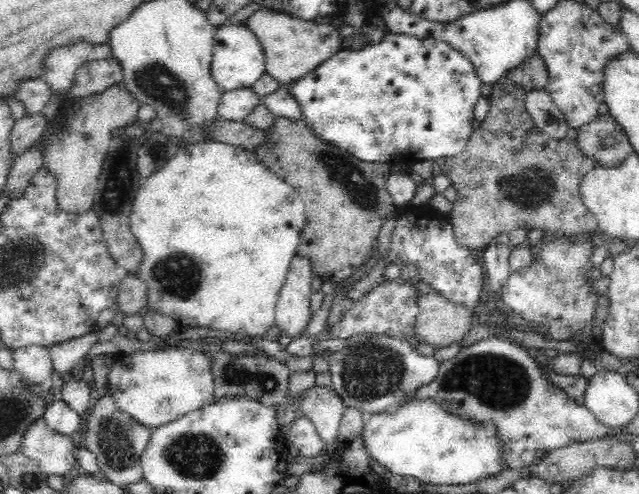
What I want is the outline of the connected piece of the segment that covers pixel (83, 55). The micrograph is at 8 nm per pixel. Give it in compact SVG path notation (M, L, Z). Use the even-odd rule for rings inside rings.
M80 42L74 46L62 46L51 50L46 57L46 70L44 78L50 89L59 97L66 96L71 91L76 70L85 61L101 60L111 56L110 44L90 46L89 43Z

